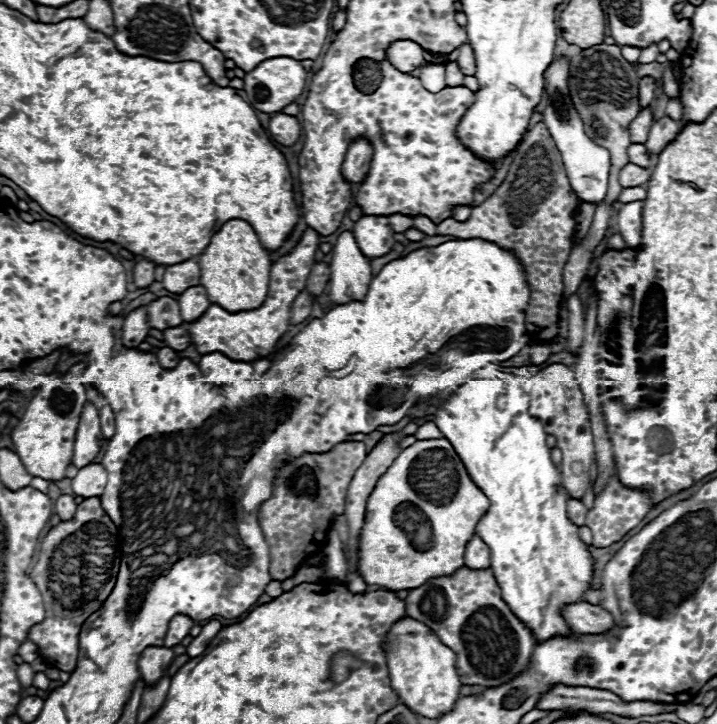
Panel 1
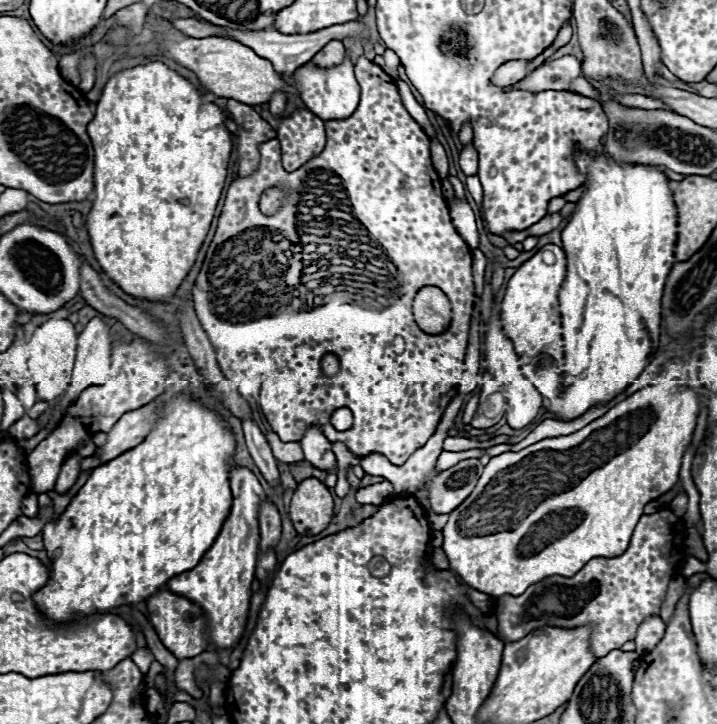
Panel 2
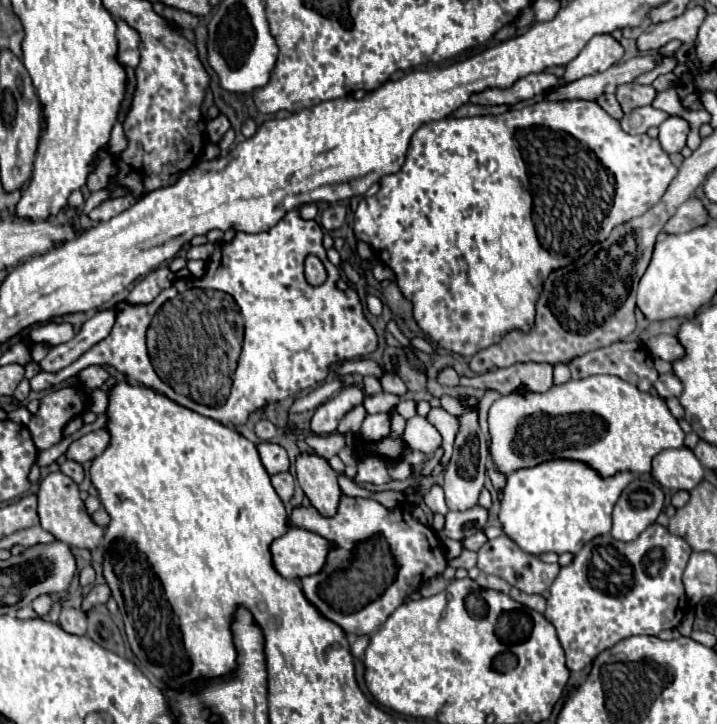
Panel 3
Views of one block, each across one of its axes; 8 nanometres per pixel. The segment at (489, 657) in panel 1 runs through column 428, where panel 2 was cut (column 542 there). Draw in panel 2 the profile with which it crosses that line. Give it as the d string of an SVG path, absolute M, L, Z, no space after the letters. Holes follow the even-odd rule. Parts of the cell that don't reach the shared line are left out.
M662 510L656 514L642 514L636 530L632 534L630 546L624 554L614 558L596 558L590 560L580 572L572 578L566 576L548 576L548 580L540 580L540 584L532 584L522 596L502 596L496 598L496 622L498 622L498 638L506 642L522 640L532 630L552 626L552 628L580 628L590 626L590 652L594 658L606 656L608 652L620 648L624 642L634 640L638 626L650 614L660 612L660 604L666 596L666 586L676 574L676 566L680 560L674 560L674 540L676 540L676 516L670 510Z

